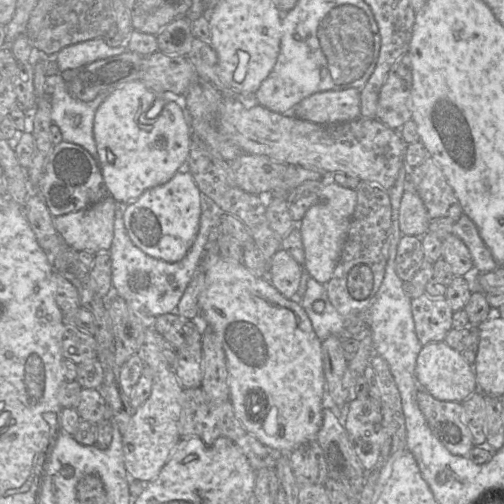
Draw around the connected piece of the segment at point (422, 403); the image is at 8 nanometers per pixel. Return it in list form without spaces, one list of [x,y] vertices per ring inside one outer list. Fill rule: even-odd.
[[[421,388],[416,400],[429,428],[441,444],[451,454],[467,457],[474,444],[462,404],[439,401]]]

